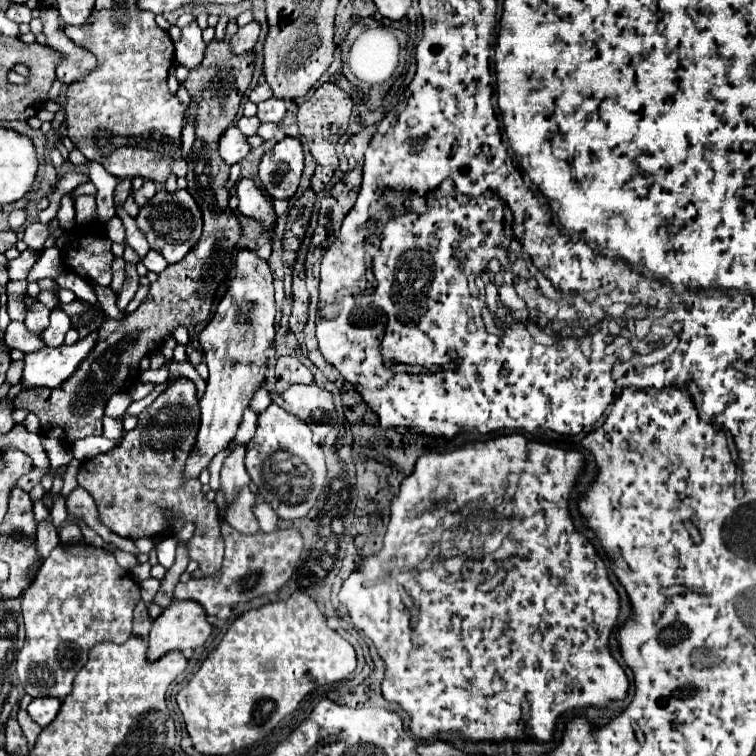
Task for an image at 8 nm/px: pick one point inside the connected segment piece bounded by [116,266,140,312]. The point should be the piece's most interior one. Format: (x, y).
(132, 281)

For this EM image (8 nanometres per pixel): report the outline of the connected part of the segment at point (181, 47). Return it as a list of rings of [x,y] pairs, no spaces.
[[[190,22],[186,28],[182,28],[182,36],[178,42],[174,42],[176,48],[176,60],[178,64],[186,66],[186,68],[194,68],[202,62],[204,58],[204,40],[202,40],[202,30],[200,26],[194,22]]]

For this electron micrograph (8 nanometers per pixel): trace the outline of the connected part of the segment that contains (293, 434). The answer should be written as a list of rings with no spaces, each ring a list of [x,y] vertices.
[[[270,404],[258,416],[256,434],[248,442],[246,470],[252,482],[258,486],[258,494],[272,504],[282,520],[304,518],[324,490],[326,480],[324,454],[312,440],[310,428],[302,420],[282,410],[278,404]]]

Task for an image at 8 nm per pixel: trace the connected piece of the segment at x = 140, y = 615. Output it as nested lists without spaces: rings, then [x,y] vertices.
[[[138,602],[138,606],[134,608],[134,636],[148,636],[148,632],[150,632],[150,626],[152,626],[152,620],[150,620],[150,616],[148,616],[148,606],[146,606],[146,602]]]

